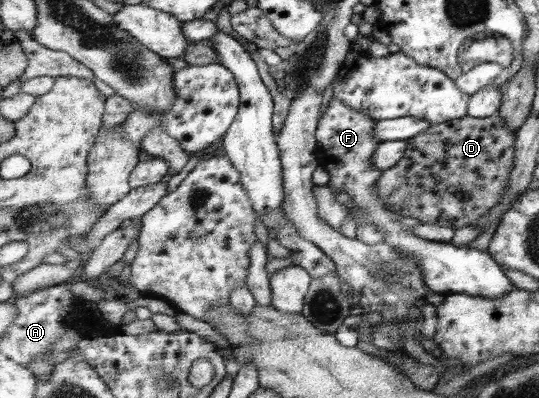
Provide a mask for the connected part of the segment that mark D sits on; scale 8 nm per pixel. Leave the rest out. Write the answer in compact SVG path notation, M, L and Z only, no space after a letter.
M498 114L487 116L486 118L478 118L470 115L463 116L459 119L452 119L443 123L432 124L430 128L427 128L424 132L414 135L408 141L407 150L403 158L395 164L394 167L387 168L381 174L381 178L376 182L375 191L385 200L385 205L392 211L400 213L402 216L411 216L412 218L418 218L422 223L437 224L440 226L447 226L455 230L466 227L485 218L486 212L492 210L496 206L499 206L501 200L504 199L505 192L508 191L509 180L512 179L513 167L516 167L516 144L515 144L516 132L512 127L509 127L505 120Z

